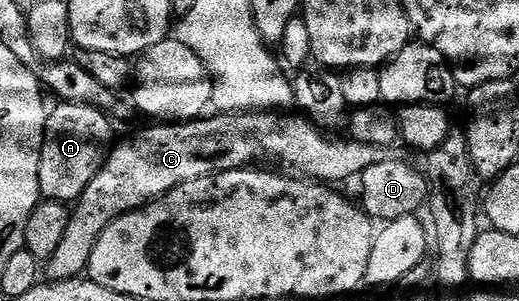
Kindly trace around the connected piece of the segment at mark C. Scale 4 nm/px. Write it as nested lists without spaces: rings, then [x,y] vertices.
[[[241,112],[238,114],[222,114],[213,113],[213,118],[209,116],[201,116],[191,122],[173,122],[171,124],[148,124],[145,130],[140,130],[136,134],[136,138],[132,138],[129,142],[113,145],[110,153],[104,159],[104,168],[98,172],[98,176],[94,176],[94,180],[90,180],[90,184],[86,184],[86,192],[82,192],[82,196],[71,207],[68,215],[68,223],[66,224],[66,236],[62,236],[62,244],[58,244],[58,252],[54,252],[52,258],[47,259],[46,274],[53,282],[65,282],[71,278],[79,278],[87,271],[90,264],[90,256],[94,252],[94,244],[98,244],[98,236],[102,236],[102,232],[106,232],[106,228],[110,228],[110,224],[114,220],[118,220],[122,215],[130,210],[141,210],[143,206],[147,206],[149,202],[155,198],[161,198],[166,192],[170,192],[174,188],[178,188],[178,184],[186,184],[186,180],[198,180],[202,176],[210,176],[218,172],[230,172],[231,170],[242,170],[253,165],[255,158],[273,158],[276,162],[285,162],[288,166],[293,166],[293,171],[299,172],[305,179],[317,180],[322,184],[340,184],[336,182],[344,182],[347,178],[352,180],[359,179],[360,175],[366,172],[366,168],[374,168],[374,164],[382,164],[389,161],[390,150],[386,146],[375,146],[374,144],[362,144],[336,138],[340,136],[327,136],[319,126],[309,122],[307,118],[296,112]]]

